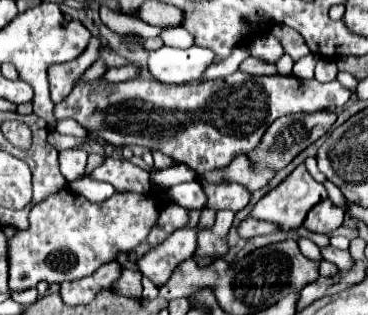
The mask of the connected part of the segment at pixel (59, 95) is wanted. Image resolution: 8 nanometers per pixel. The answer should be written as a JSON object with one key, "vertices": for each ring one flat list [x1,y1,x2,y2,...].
{"vertices":[[91,41,79,59,49,67,47,77,49,77,49,87,51,87,51,99,55,103,59,103,73,89,75,79,81,77,97,61,97,49,99,49,99,41]]}

